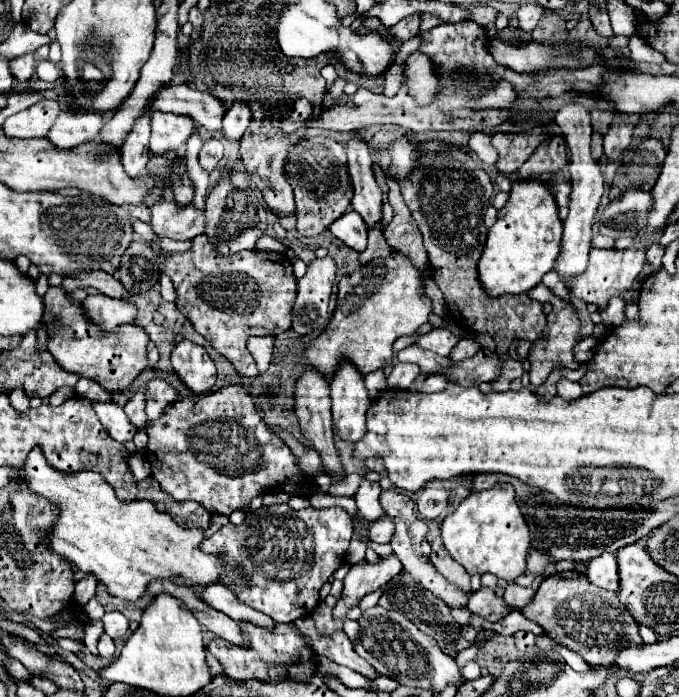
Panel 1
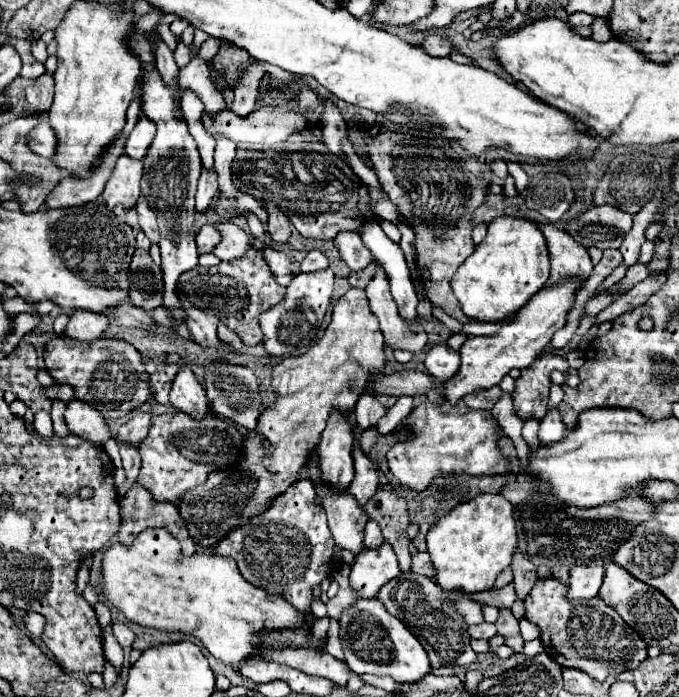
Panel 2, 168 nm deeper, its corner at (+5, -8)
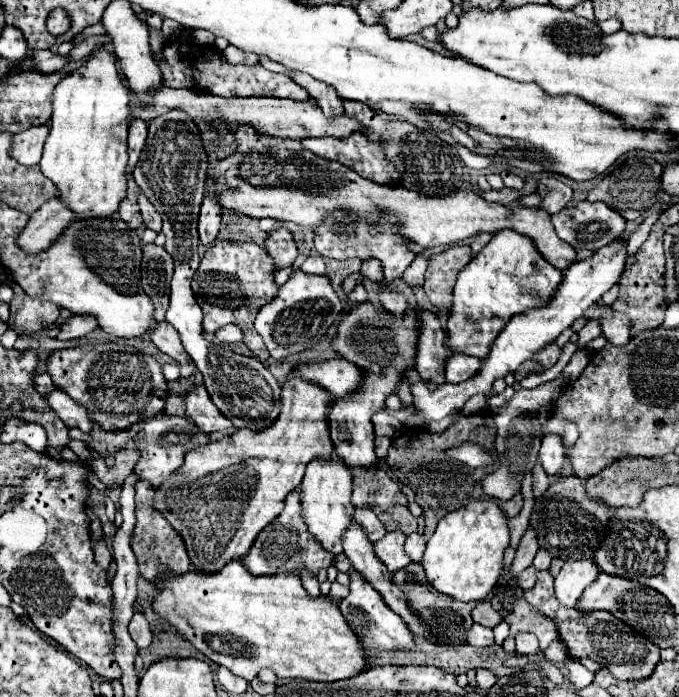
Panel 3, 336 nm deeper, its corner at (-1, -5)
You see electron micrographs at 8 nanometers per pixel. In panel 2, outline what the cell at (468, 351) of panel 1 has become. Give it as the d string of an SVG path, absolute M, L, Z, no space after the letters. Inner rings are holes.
M560 283L560 287L550 287L546 285L542 291L538 291L530 303L526 303L514 317L512 323L504 325L498 333L490 335L490 337L470 337L462 349L460 349L460 369L458 373L444 383L442 387L442 395L444 399L448 399L450 403L456 403L462 397L446 397L444 391L478 391L478 389L488 389L494 387L502 381L502 377L510 371L510 369L524 369L528 367L550 343L552 335L556 329L564 327L566 323L566 313L572 307L574 295L578 291L574 291L574 287L570 287L570 283Z

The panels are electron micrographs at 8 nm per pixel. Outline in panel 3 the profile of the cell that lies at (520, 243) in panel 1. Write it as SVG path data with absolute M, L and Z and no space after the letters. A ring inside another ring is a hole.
M498 232L492 236L486 248L458 274L454 302L448 310L446 346L452 352L484 360L494 338L514 316L542 308L552 300L562 276L562 270L552 268L552 264L548 264L540 252L532 248L532 240L524 240L524 236L518 232Z

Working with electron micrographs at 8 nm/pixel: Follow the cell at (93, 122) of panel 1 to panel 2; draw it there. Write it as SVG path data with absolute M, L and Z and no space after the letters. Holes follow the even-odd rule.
M42 121L42 123L38 123L38 127L34 127L34 131L30 133L30 147L34 153L38 153L46 159L52 159L56 155L58 139L48 121Z

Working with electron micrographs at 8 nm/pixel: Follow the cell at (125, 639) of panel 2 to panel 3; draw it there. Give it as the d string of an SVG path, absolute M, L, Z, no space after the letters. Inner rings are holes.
M134 614L134 618L130 620L130 626L128 626L128 632L132 636L132 640L136 642L138 648L148 648L150 642L152 642L152 632L150 632L150 626L148 626L148 620L142 616L142 614Z

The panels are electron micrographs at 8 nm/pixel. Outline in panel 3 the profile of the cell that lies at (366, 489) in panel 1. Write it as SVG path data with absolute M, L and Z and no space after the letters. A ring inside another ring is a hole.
M372 302L360 304L340 318L338 332L332 340L332 350L364 372L360 388L356 388L356 392L348 396L334 398L328 412L334 454L346 464L370 468L378 460L374 454L372 414L384 408L384 400L396 392L396 386L406 376L406 370L416 366L418 328L418 320L400 320L392 316L386 308Z

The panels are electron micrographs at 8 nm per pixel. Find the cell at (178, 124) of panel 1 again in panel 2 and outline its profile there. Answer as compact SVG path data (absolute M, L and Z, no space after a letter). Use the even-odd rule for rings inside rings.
M142 117L134 127L134 131L130 133L130 137L126 139L126 155L134 159L144 159L154 135L156 135L156 123L148 117Z

